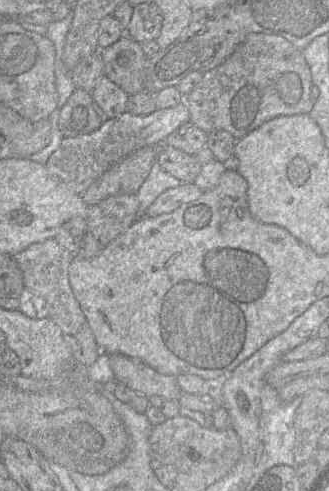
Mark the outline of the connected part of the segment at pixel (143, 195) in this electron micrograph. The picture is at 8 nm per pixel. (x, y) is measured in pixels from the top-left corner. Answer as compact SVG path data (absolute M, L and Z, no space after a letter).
M155 162L148 177L137 191L139 217L145 216L148 207L162 192L182 184L184 183L164 171L160 164Z

